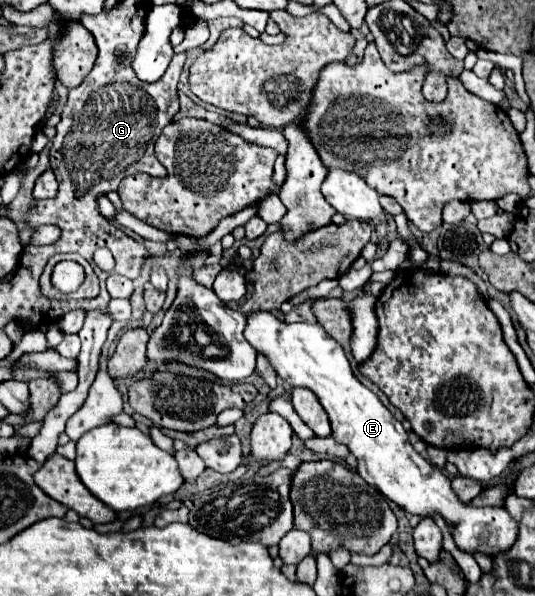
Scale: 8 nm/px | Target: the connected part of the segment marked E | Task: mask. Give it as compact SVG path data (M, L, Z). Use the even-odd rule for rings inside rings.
M256 311L248 317L248 325L244 331L244 337L248 339L248 343L252 347L256 347L258 353L264 353L268 357L268 361L272 363L272 367L276 369L276 373L290 385L302 385L310 391L316 393L316 397L320 399L322 407L326 409L330 423L332 423L332 437L346 445L350 449L350 453L358 459L358 475L372 487L376 487L388 501L396 503L402 511L418 515L418 517L434 517L440 515L446 525L450 525L450 535L456 543L456 547L464 553L474 555L476 551L486 553L490 557L496 557L502 551L508 551L516 539L518 539L518 523L510 517L510 513L504 507L474 507L468 503L462 503L458 499L458 495L452 491L450 485L450 477L446 473L442 473L442 469L434 467L430 461L426 461L420 453L414 451L414 447L408 441L408 433L404 431L402 423L394 419L394 415L380 403L380 399L368 389L364 387L352 373L350 363L344 355L344 349L338 347L338 343L334 343L334 339L330 339L330 335L326 335L326 331L318 325L318 323L284 323L278 321L272 313L268 311Z

